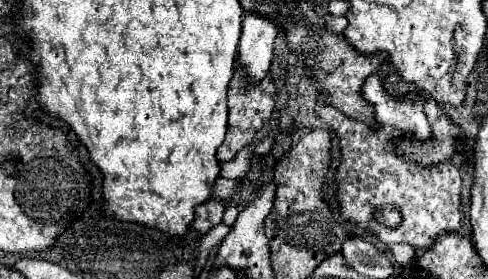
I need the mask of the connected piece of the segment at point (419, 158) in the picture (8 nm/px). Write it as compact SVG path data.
M431 99L425 103L425 113L433 129L433 145L431 147L425 147L421 143L405 145L405 151L401 151L401 155L423 165L435 165L453 157L455 139L459 139L463 133L457 125L453 125L453 121L449 121L445 111L441 111L441 107L437 107Z

